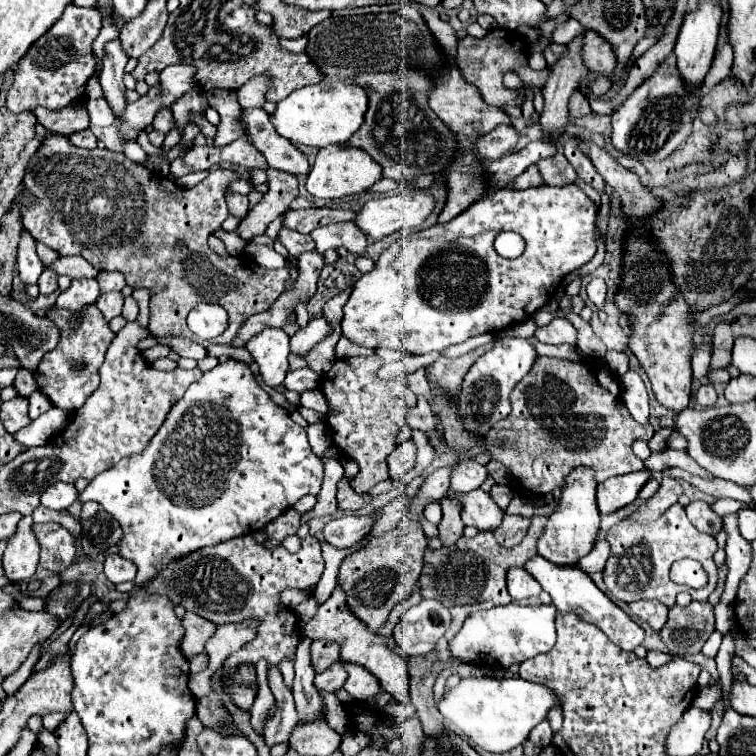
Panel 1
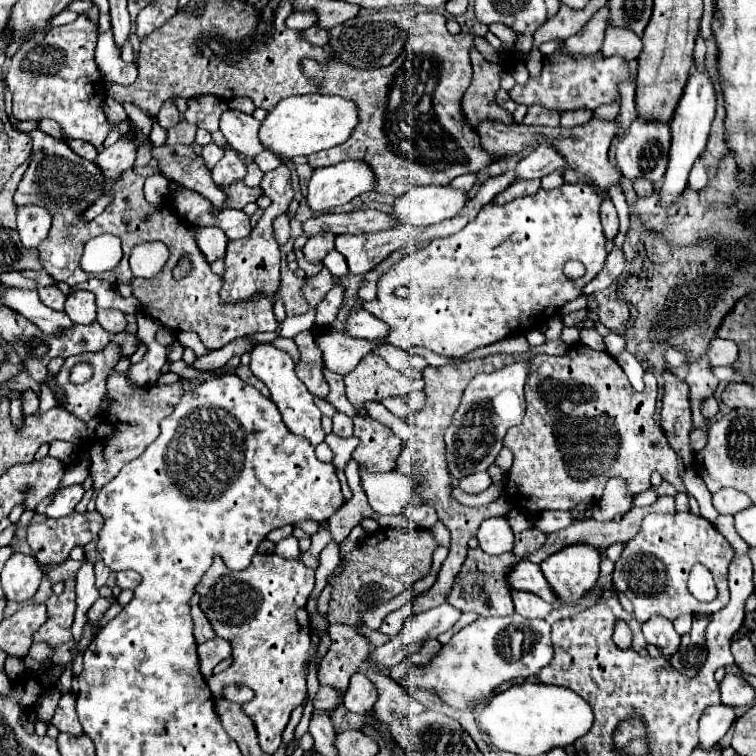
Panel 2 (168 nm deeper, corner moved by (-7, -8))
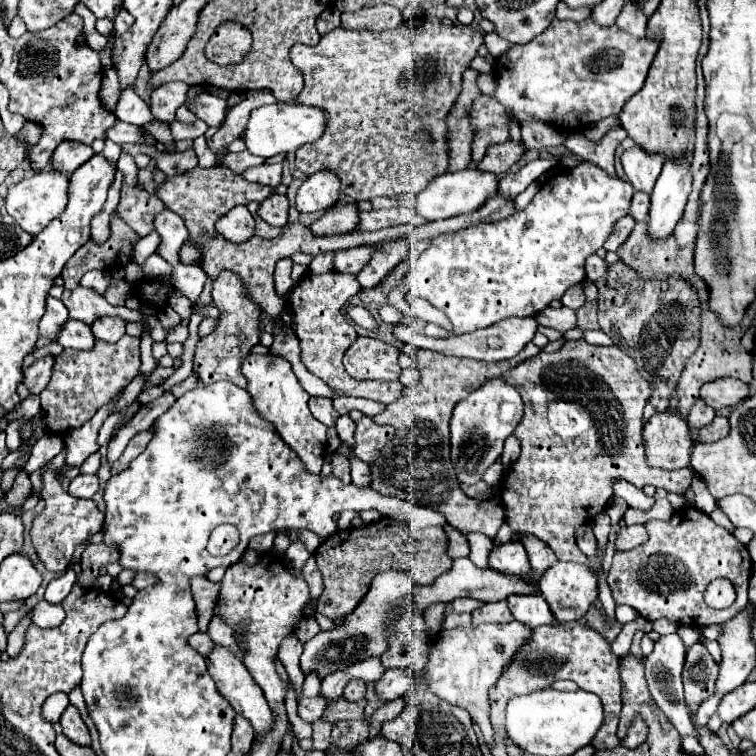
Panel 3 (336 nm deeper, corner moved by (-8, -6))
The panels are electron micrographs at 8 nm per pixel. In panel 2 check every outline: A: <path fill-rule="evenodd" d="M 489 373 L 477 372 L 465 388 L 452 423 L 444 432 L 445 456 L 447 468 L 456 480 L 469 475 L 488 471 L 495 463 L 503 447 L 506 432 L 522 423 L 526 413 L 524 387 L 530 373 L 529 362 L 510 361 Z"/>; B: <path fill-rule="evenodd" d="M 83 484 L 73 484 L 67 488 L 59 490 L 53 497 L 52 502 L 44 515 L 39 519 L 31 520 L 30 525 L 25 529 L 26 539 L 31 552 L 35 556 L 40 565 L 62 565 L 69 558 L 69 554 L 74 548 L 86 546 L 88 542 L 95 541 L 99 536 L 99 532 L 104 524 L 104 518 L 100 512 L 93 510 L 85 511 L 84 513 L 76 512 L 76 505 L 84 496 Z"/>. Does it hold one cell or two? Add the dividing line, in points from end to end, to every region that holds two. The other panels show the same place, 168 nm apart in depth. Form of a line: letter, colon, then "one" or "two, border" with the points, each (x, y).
A: one
B: two, border (74, 511), (72, 510), (59, 517), (49, 517), (44, 514)

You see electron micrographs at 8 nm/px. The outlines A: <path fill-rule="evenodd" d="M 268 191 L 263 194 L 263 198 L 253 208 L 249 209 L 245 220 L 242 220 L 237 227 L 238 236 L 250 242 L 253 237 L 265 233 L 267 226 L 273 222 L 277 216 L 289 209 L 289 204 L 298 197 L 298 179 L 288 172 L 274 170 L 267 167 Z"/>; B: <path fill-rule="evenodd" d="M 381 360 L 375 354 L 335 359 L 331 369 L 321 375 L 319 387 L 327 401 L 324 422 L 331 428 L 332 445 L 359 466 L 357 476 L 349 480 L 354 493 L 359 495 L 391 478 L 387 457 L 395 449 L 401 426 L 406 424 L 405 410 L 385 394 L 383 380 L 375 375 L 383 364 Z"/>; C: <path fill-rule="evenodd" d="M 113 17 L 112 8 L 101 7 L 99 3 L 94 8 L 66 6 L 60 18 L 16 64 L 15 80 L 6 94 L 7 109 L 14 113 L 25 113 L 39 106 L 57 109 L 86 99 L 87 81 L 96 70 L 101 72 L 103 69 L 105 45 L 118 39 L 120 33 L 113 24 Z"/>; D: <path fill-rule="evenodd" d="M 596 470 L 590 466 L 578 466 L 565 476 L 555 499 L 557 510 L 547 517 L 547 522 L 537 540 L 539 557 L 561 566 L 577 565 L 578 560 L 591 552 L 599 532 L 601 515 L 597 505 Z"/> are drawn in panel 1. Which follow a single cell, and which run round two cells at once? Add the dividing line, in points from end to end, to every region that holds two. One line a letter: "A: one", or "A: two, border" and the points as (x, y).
A: one
B: one
C: two, border (94, 7), (102, 15), (102, 26), (91, 44), (96, 69)
D: one

